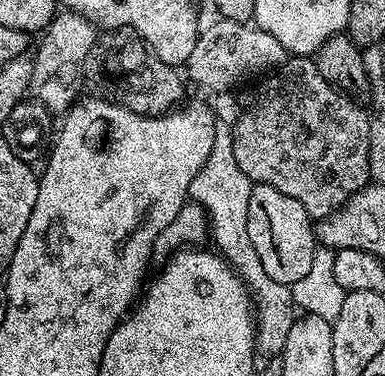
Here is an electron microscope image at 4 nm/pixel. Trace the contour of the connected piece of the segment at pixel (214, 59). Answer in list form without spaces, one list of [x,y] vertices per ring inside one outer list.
[[[231,18],[214,21],[200,31],[197,44],[185,64],[188,79],[211,90],[210,93],[228,93],[252,75],[262,75],[286,63],[289,55],[284,46],[258,26]]]

